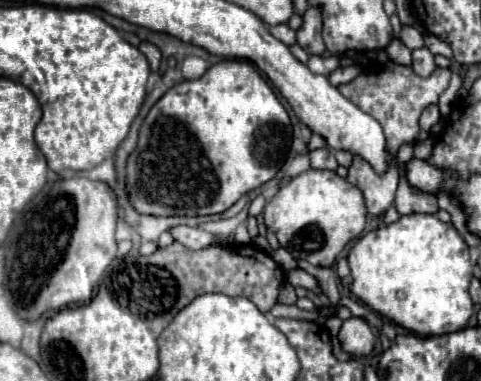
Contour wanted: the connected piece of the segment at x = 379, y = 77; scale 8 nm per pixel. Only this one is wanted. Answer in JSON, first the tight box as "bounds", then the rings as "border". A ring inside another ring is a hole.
{"bounds":[338,61,452,155],"border":[[[390,61],[382,71],[358,75],[356,79],[352,79],[346,85],[340,85],[338,89],[342,91],[344,97],[354,101],[364,113],[372,115],[382,125],[386,143],[388,143],[388,151],[392,151],[396,155],[396,151],[402,143],[416,143],[416,137],[420,131],[420,125],[418,125],[420,113],[428,105],[438,103],[440,93],[450,83],[450,75],[452,75],[450,69],[436,69],[430,77],[420,77],[410,67],[396,65]]]}

